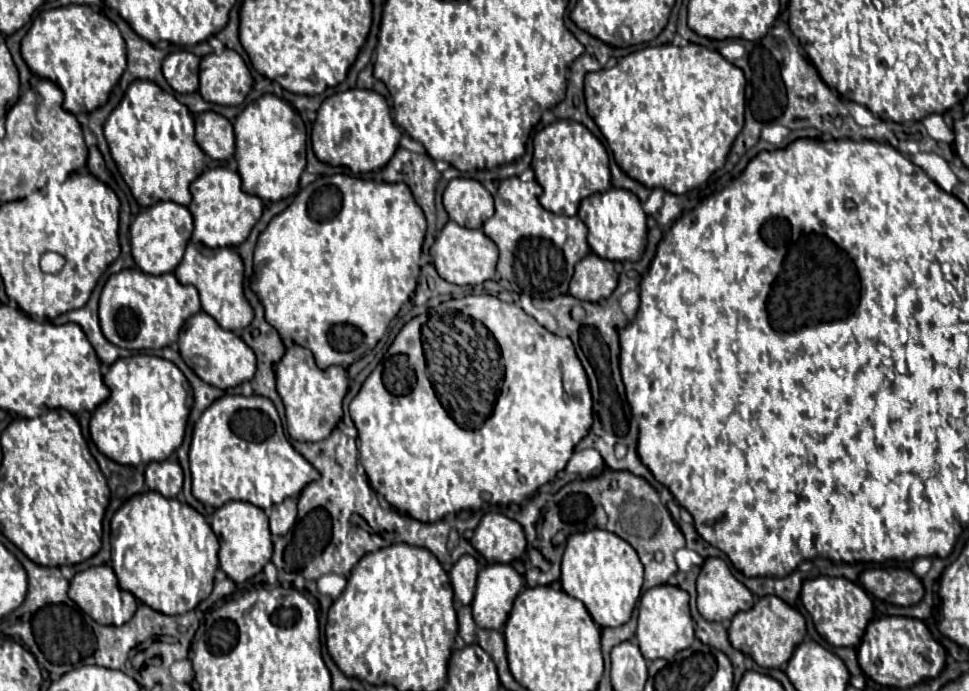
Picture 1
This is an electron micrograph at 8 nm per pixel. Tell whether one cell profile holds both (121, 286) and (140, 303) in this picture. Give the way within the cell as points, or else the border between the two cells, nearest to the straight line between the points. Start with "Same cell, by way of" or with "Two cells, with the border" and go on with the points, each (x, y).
Same cell, by way of (127, 294), (140, 302)

